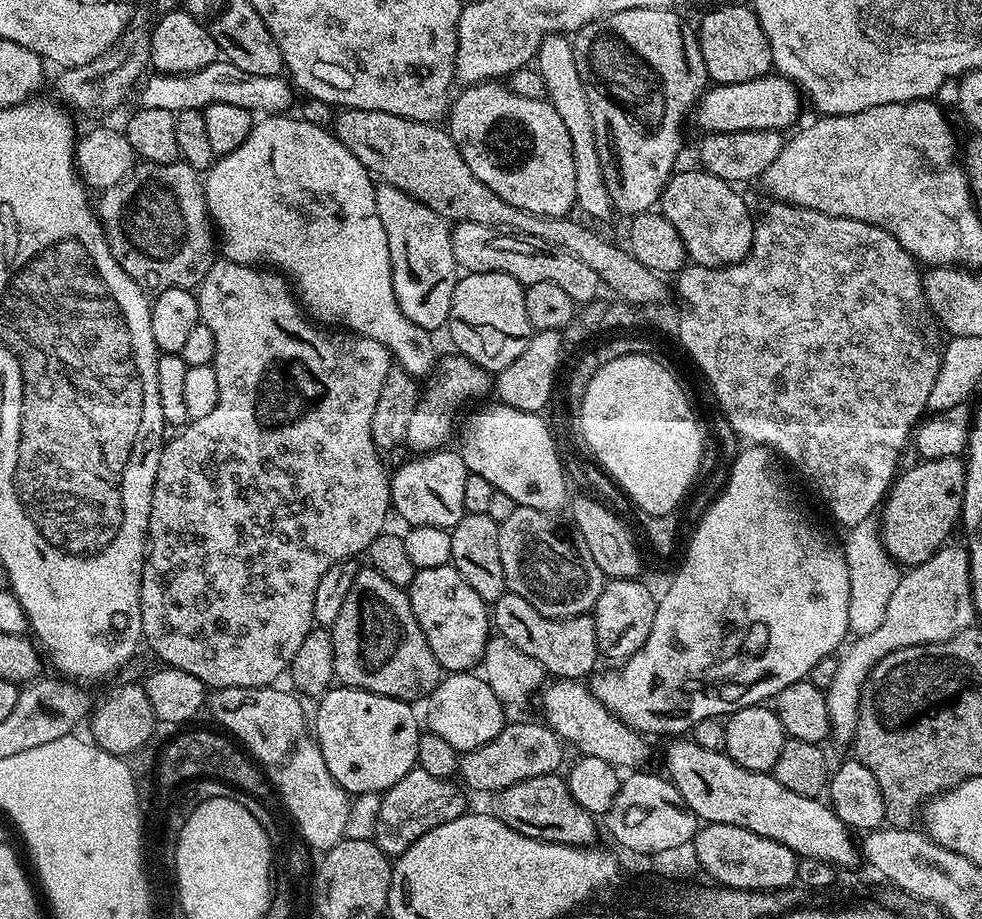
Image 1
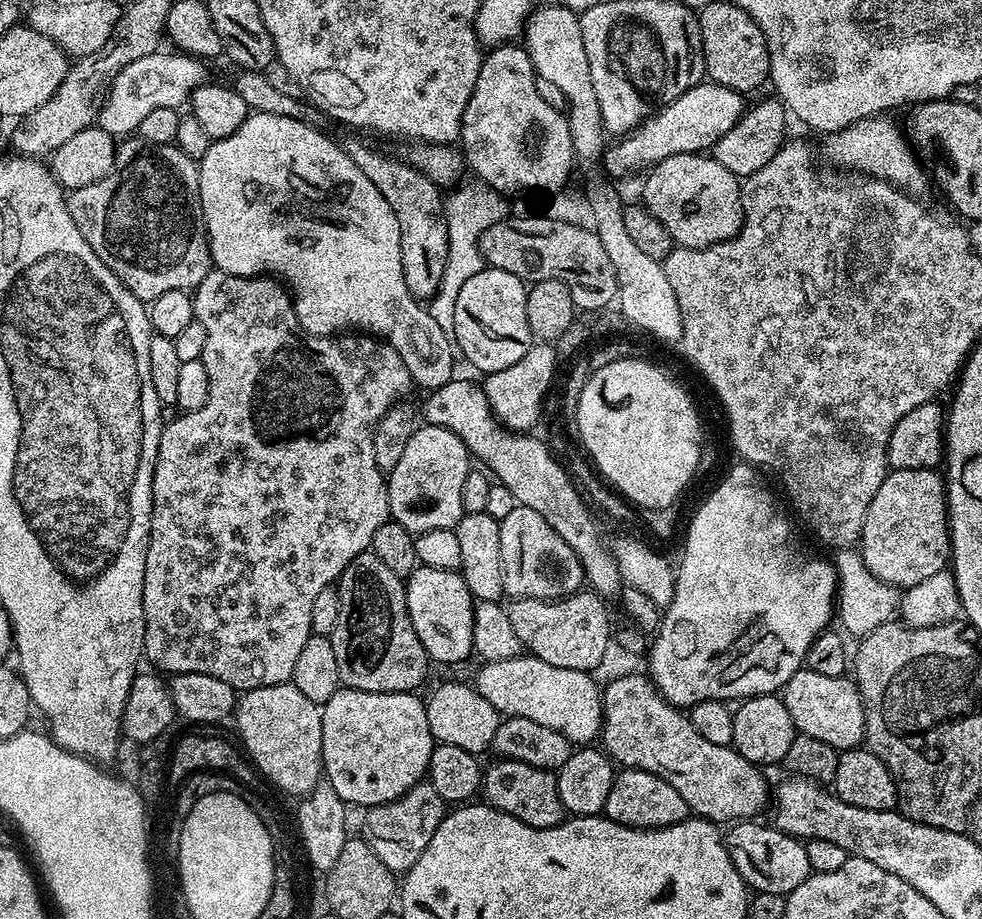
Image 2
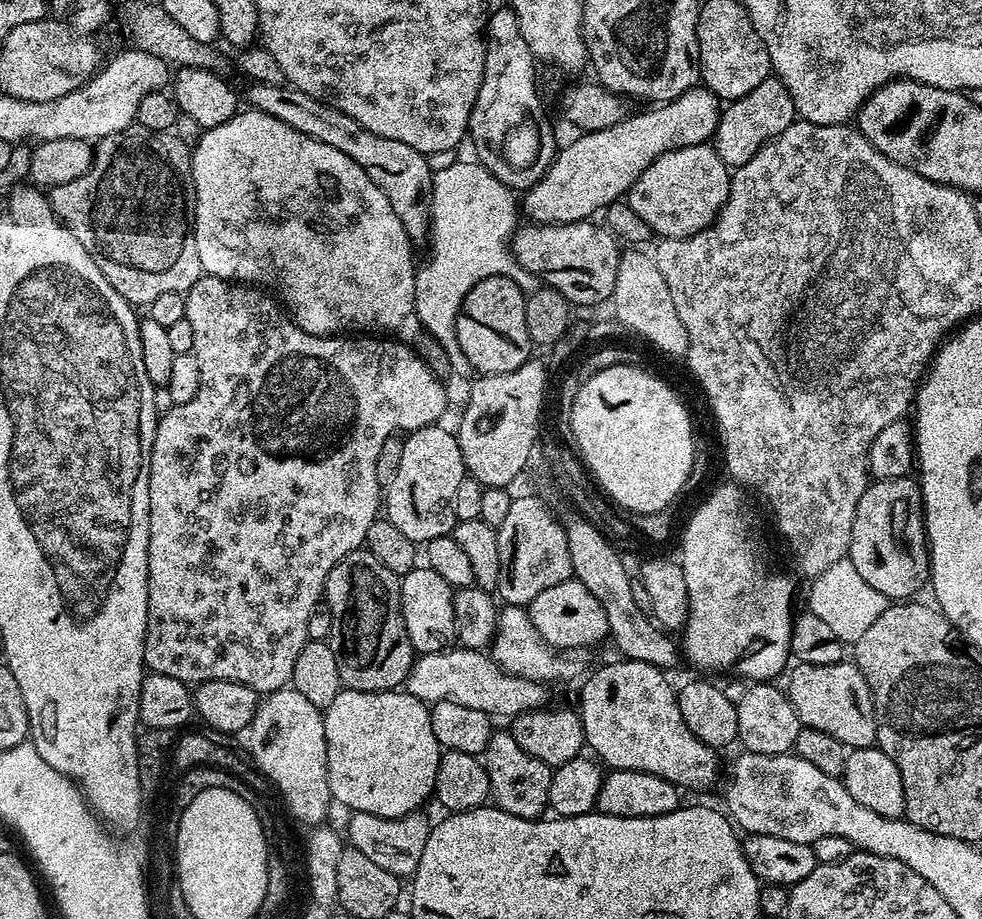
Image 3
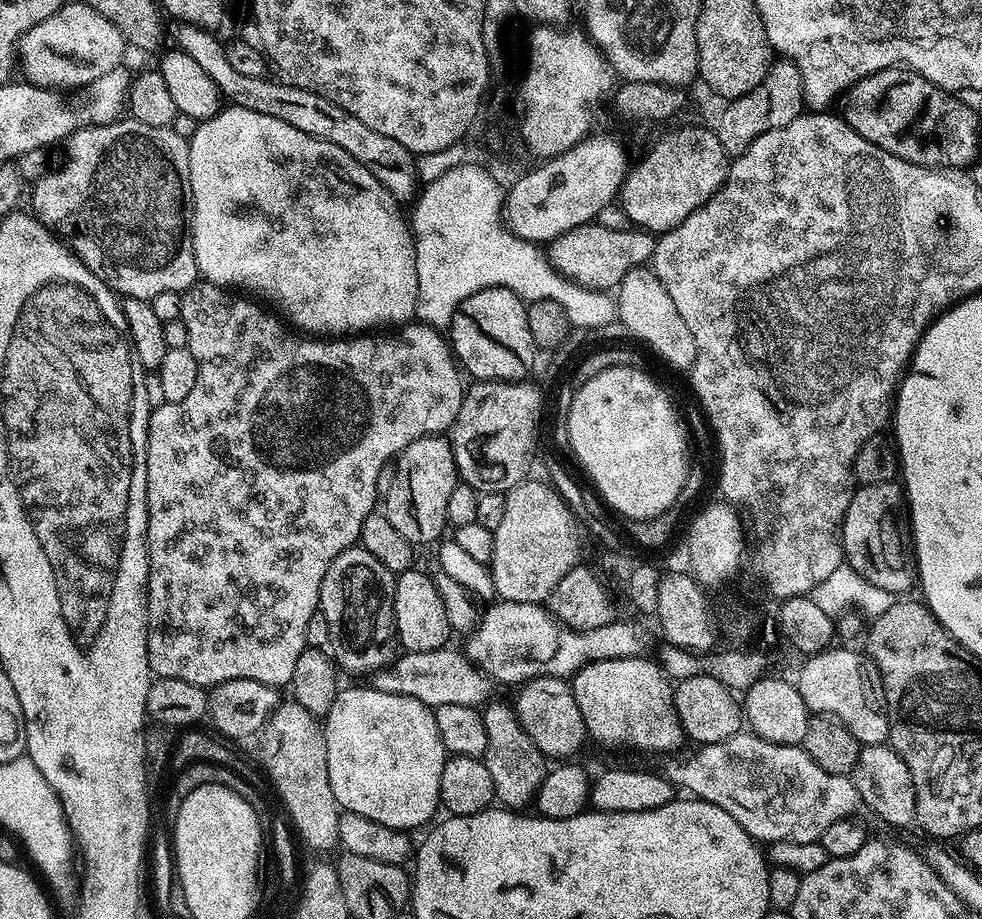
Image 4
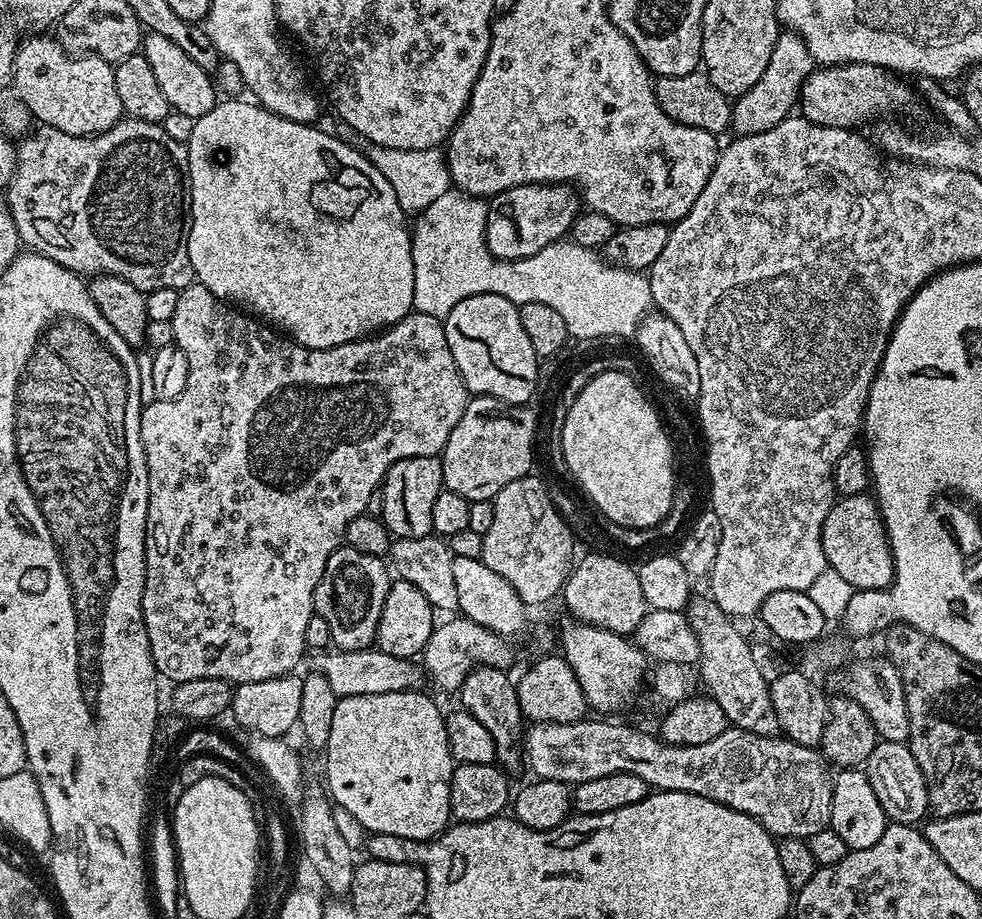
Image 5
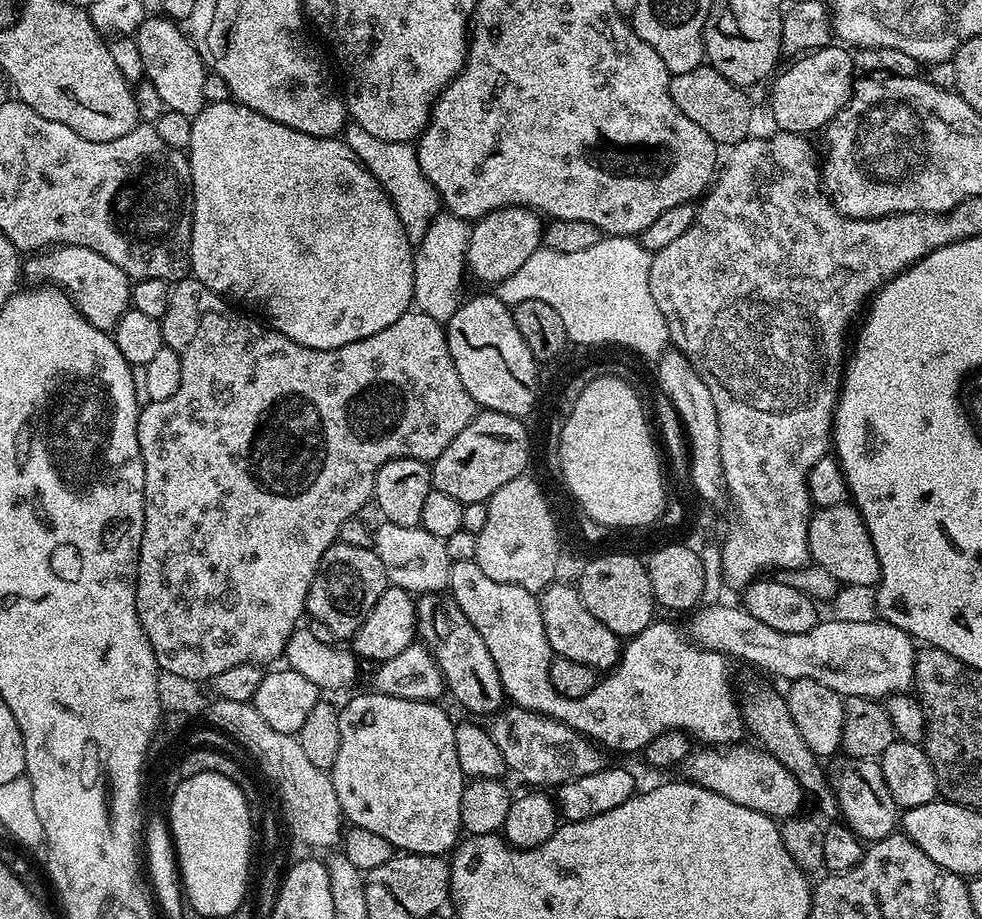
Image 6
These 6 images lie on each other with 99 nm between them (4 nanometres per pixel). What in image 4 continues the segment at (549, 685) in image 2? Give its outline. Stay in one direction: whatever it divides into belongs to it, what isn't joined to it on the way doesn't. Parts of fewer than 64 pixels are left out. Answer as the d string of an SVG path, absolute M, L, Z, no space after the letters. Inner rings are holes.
M445 646L429 652L404 652L392 663L375 669L370 676L371 687L386 694L409 696L435 710L438 706L470 706L475 708L489 699L489 677L485 676L461 651Z

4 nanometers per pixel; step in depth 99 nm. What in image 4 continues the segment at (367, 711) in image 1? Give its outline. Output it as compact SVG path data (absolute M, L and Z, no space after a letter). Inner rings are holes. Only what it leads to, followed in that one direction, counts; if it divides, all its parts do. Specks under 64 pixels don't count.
M365 686L365 688L344 688L341 687L334 698L334 706L330 706L328 715L323 717L322 727L326 738L326 766L330 774L330 790L334 790L334 798L340 803L344 812L362 814L362 818L370 818L387 828L398 828L409 830L408 828L420 828L432 815L436 808L441 807L440 803L440 783L442 782L442 766L446 759L446 753L442 746L442 738L438 734L438 722L433 709L427 708L422 702L418 702L409 696L399 696L398 694L386 694L382 690Z

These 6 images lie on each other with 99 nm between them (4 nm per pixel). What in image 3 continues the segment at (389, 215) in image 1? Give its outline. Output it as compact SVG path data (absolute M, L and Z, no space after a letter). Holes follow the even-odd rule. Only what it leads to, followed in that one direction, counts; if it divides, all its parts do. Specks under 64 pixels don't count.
M249 83L248 100L255 111L270 114L270 118L278 118L286 122L294 130L306 134L310 138L318 138L318 142L326 142L326 146L334 146L334 150L342 150L390 198L390 206L394 206L394 214L402 218L402 226L413 242L427 241L430 236L430 209L432 206L432 178L434 171L429 164L429 157L423 152L414 150L414 146L406 146L406 142L398 142L394 138L382 138L382 134L374 134L366 130L354 118L342 114L329 104L323 104L302 90L282 85L266 85Z

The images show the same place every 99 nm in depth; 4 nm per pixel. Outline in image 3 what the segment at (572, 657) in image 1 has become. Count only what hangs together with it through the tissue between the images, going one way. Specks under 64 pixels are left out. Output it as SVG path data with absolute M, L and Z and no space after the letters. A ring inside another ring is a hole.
M575 578L558 582L558 586L550 586L550 590L542 590L538 598L527 604L526 611L534 630L538 630L541 640L553 650L588 648L609 635L606 613L601 603Z

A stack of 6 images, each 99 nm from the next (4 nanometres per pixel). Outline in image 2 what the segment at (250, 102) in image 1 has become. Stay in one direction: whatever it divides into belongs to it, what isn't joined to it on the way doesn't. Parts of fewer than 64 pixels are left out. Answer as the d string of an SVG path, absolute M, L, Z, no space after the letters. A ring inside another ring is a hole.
M157 50L146 54L144 58L138 58L117 74L100 105L99 128L109 132L111 136L123 138L127 132L135 133L139 129L142 118L146 118L150 110L180 110L191 101L192 95L209 79L203 66L205 63L195 56L172 51L174 52Z

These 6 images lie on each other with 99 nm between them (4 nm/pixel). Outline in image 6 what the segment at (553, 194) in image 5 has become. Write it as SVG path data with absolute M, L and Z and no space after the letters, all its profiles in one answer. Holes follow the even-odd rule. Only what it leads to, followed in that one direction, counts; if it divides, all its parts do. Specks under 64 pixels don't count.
M499 208L480 217L468 234L467 271L476 280L495 286L527 265L530 254L542 247L545 221L530 208Z

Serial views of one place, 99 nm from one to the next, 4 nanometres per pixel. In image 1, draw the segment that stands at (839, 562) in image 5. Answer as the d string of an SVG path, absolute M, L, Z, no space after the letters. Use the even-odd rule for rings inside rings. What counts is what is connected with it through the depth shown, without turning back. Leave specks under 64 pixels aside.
M959 456L938 458L937 460L920 460L913 468L897 475L886 499L882 504L884 516L879 517L880 537L884 540L884 548L892 556L897 565L913 566L926 562L940 548L949 543L951 534L962 520L964 510L964 473L966 464Z

